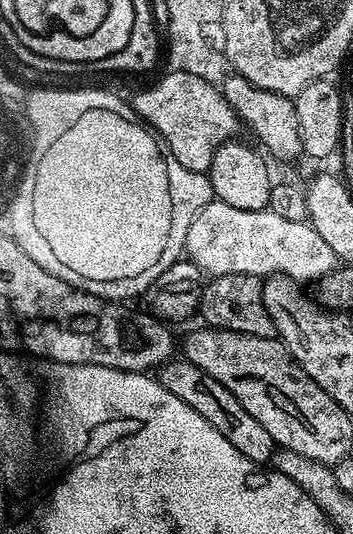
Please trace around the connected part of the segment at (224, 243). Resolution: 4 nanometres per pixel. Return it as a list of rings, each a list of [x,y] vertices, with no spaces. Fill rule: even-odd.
[[[217,199],[200,210],[191,227],[189,259],[211,278],[249,274],[260,278],[288,276],[291,280],[314,282],[337,267],[333,246],[325,243],[325,238],[321,238],[310,223],[289,222],[270,210],[236,210]]]

